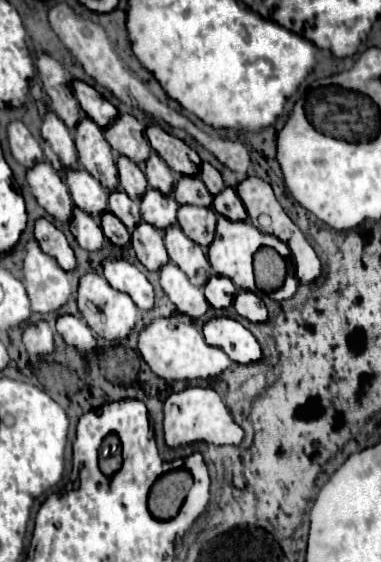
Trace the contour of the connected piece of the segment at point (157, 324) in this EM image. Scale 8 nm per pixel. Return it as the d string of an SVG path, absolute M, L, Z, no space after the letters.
M173 314L170 318L154 320L146 330L140 332L140 338L138 338L140 356L150 366L150 370L162 380L166 382L212 380L232 364L232 360L226 356L224 350L208 346L204 342L202 329L196 327L195 321L191 319L191 324L184 324L177 314Z

